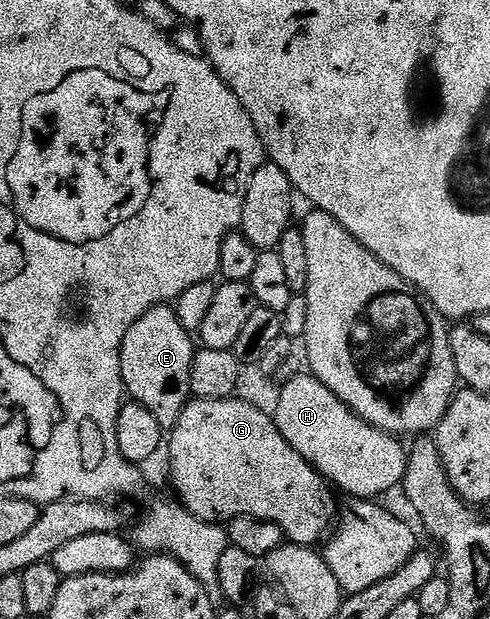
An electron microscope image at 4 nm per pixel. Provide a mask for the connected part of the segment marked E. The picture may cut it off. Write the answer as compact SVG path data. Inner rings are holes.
M171 304L156 305L146 311L146 315L126 331L126 339L122 339L120 366L127 396L146 407L166 431L171 431L178 423L192 397L190 369L196 351L193 334L178 323L178 315Z

